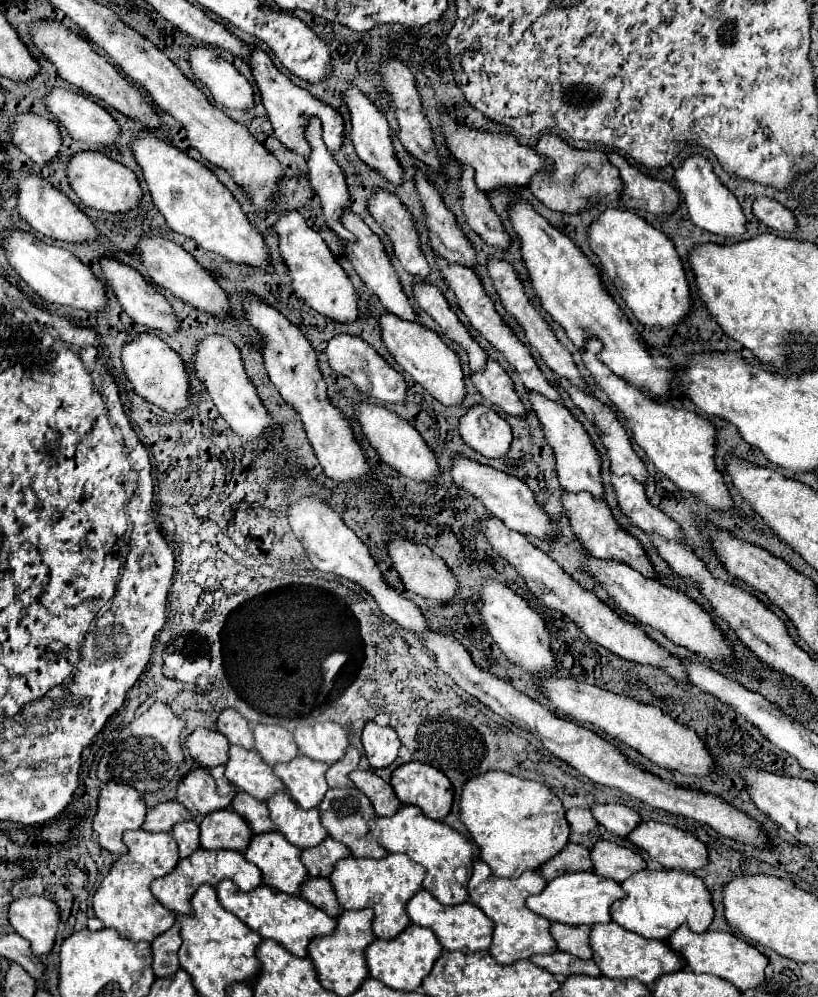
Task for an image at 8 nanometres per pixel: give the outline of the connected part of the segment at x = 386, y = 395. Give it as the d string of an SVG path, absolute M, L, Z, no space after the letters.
M351 334L333 336L333 340L329 340L329 346L327 346L327 360L329 360L329 366L337 374L349 376L363 394L367 394L375 400L381 400L381 402L403 402L405 400L407 384L405 384L403 376L397 370L393 370L385 362L385 358L381 358L373 350L373 346L369 346L367 342L361 342L361 338L353 338Z

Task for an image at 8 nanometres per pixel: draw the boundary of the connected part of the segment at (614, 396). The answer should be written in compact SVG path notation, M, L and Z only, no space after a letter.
M587 338L585 346L583 346L583 364L593 374L595 384L609 396L609 400L613 402L613 406L617 408L617 412L623 416L625 424L631 428L631 434L633 434L635 442L651 458L651 462L655 464L655 468L659 472L663 472L665 476L669 476L681 490L689 490L689 492L701 496L701 500L705 500L711 508L715 508L715 510L731 510L733 508L733 500L729 498L729 492L727 492L727 488L723 484L723 478L717 472L715 460L713 460L713 454L715 454L715 428L713 428L713 424L707 418L699 416L697 412L689 412L689 410L683 410L683 408L673 408L669 404L661 404L659 400L653 400L643 390L639 390L637 386L633 386L631 382L627 382L627 380L619 378L617 374L613 374L597 358L597 354L601 352L601 348L603 348L603 344L601 344L599 338Z

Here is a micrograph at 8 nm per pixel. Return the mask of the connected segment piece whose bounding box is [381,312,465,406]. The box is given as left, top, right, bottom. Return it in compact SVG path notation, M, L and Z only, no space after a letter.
M385 312L381 314L381 340L385 342L385 348L397 360L397 364L407 374L411 374L413 380L419 382L433 398L437 398L445 406L461 404L465 396L465 384L459 358L433 330L425 328L417 320L401 320L395 314Z

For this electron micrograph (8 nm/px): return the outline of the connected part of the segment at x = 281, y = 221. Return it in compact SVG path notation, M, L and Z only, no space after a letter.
M285 210L275 222L275 230L279 236L279 252L291 276L291 290L297 298L301 298L307 306L317 310L319 314L333 318L337 322L351 322L357 318L357 294L349 276L337 264L333 254L329 252L323 238L311 230L305 218L297 210Z

